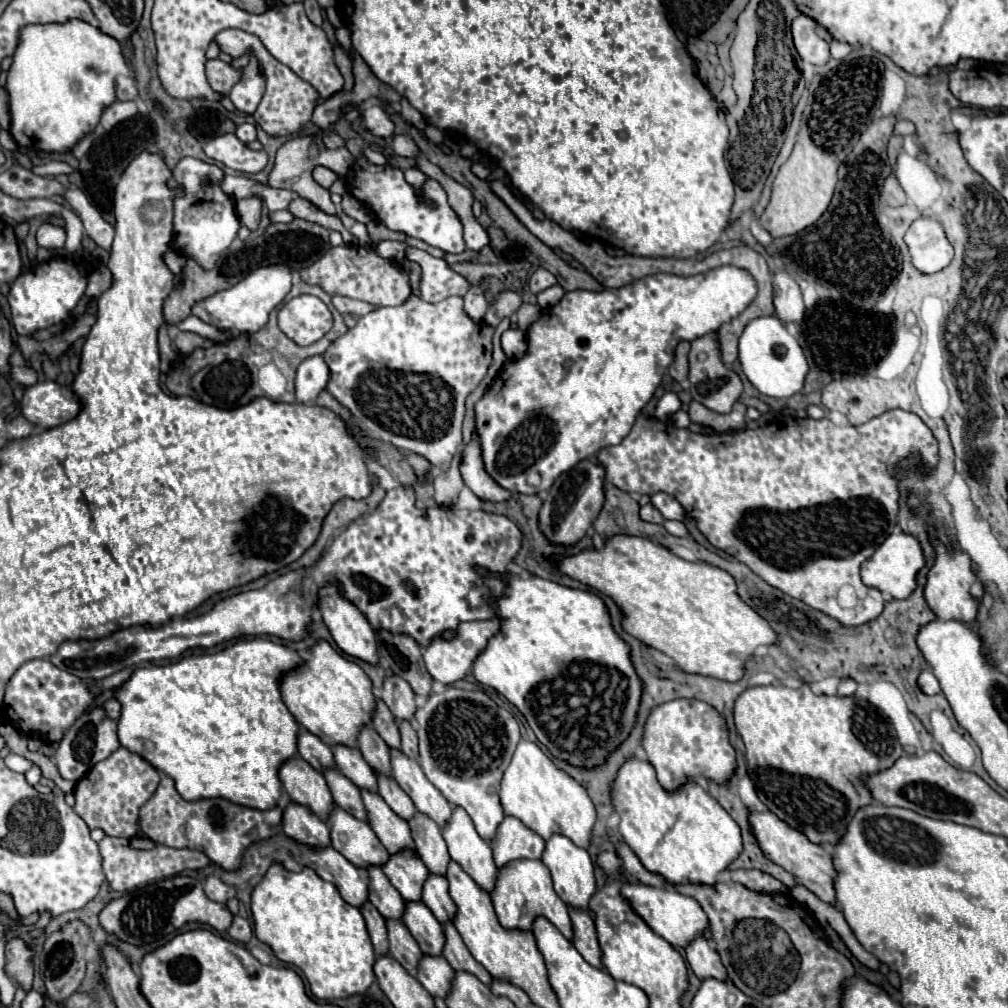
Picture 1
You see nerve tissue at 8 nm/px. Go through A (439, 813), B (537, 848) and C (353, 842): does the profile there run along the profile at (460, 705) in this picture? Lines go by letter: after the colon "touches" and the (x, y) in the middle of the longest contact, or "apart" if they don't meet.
A: touches (434, 785)
B: touches (496, 829)
C: apart

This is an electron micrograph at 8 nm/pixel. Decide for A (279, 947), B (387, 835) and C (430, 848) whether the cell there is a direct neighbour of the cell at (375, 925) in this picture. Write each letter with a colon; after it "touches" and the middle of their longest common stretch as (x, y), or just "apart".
A: touches (368, 933)
B: apart
C: apart

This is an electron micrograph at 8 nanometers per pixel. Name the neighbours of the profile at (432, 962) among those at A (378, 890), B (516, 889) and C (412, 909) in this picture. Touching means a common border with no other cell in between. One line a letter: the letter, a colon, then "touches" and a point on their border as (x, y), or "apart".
A: apart
B: apart
C: touches (433, 955)

